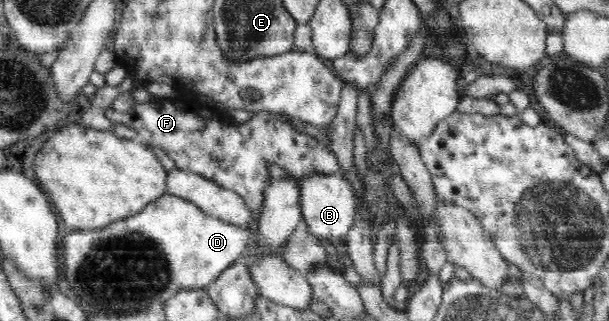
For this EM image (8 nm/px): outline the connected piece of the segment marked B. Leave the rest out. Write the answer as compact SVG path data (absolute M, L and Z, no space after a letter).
M308 172L301 178L299 203L302 216L302 228L308 230L318 240L328 239L334 243L343 241L352 230L356 218L356 191L354 186L340 173Z

